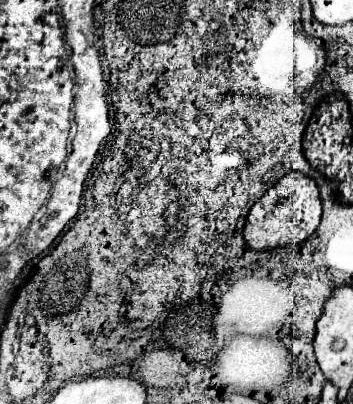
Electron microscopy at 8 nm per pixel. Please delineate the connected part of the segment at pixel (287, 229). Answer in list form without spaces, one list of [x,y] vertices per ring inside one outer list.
[[[288,172],[258,202],[254,202],[254,206],[248,212],[242,234],[248,248],[256,252],[288,244],[302,244],[316,232],[320,224],[320,214],[322,214],[322,202],[314,180],[310,180],[302,172]]]

